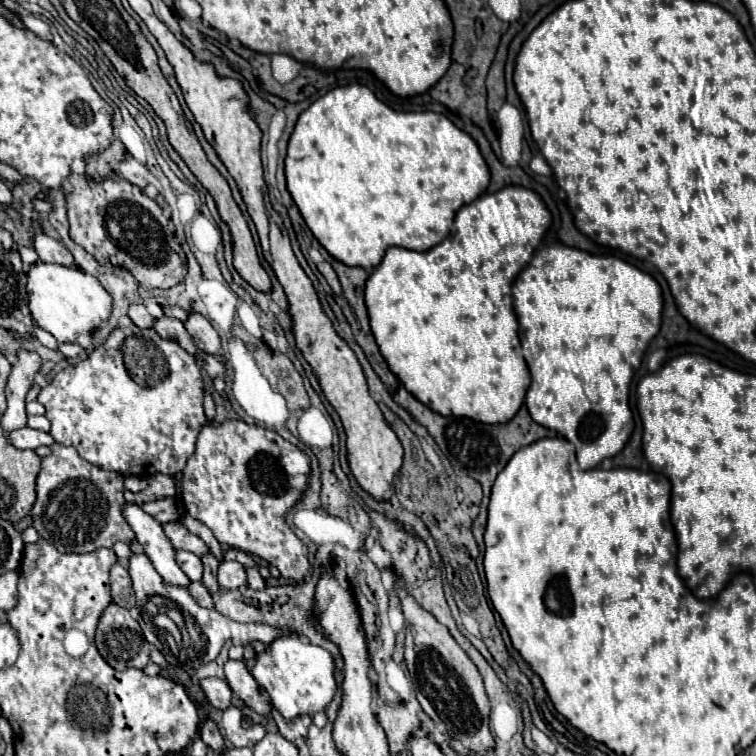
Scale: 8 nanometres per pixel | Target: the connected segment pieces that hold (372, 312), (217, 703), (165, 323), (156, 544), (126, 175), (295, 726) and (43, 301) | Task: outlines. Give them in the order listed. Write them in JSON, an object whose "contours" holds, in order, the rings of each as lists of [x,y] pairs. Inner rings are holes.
{"contours":[[[[509,185],[463,205],[449,237],[425,253],[403,247],[387,249],[365,287],[371,331],[389,369],[423,405],[445,417],[469,417],[481,423],[507,423],[515,417],[531,385],[531,375],[521,353],[511,285],[531,261],[549,225],[551,213],[543,199],[531,189]]],[[[211,677],[211,679],[203,679],[201,681],[201,687],[207,695],[207,701],[215,707],[215,709],[227,709],[231,705],[231,687],[227,685],[225,679],[217,679],[217,677]]],[[[163,317],[159,321],[155,321],[155,331],[159,333],[159,337],[163,339],[169,339],[169,341],[175,341],[179,343],[185,351],[189,351],[191,355],[195,355],[199,349],[195,347],[191,335],[187,333],[185,325],[179,321],[179,319],[173,319],[173,317]]],[[[125,505],[123,509],[127,523],[137,535],[137,541],[145,547],[145,555],[151,559],[155,565],[157,573],[175,587],[189,587],[189,577],[179,569],[175,561],[175,549],[171,541],[167,541],[167,535],[163,533],[161,523],[157,523],[151,515],[147,515],[141,507],[137,505]]],[[[127,157],[123,163],[119,163],[119,167],[117,167],[117,175],[119,177],[123,177],[123,179],[127,179],[129,183],[133,183],[133,185],[137,185],[137,187],[147,187],[147,173],[149,173],[149,169],[145,167],[145,165],[141,165],[141,163],[137,163],[133,157]]],[[[273,709],[271,715],[273,715],[273,719],[275,719],[277,727],[279,727],[279,733],[283,737],[287,737],[289,741],[295,741],[299,737],[305,737],[307,731],[309,731],[309,727],[311,727],[311,715],[299,715],[293,721],[291,719],[285,719],[277,709]]],[[[35,263],[27,273],[27,295],[33,321],[49,331],[59,343],[75,343],[77,335],[91,335],[99,323],[111,315],[111,295],[99,285],[99,279],[77,267]]]]}

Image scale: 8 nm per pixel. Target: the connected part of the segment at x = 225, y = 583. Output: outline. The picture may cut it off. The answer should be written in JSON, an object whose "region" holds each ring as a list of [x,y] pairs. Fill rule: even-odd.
{"region":[[[223,561],[219,565],[217,579],[219,579],[221,589],[239,589],[239,587],[247,585],[245,567],[241,563],[237,563],[237,561]]]}

